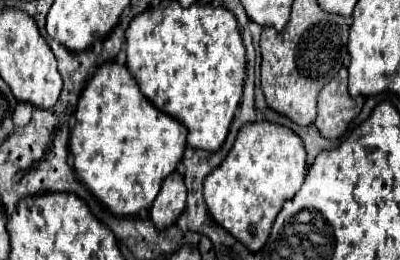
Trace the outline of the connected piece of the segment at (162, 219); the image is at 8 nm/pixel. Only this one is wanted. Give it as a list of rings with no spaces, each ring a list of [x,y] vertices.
[[[174,171],[162,183],[162,189],[150,209],[152,223],[156,225],[156,229],[162,231],[174,225],[184,209],[186,209],[186,185],[182,181],[182,175]]]

